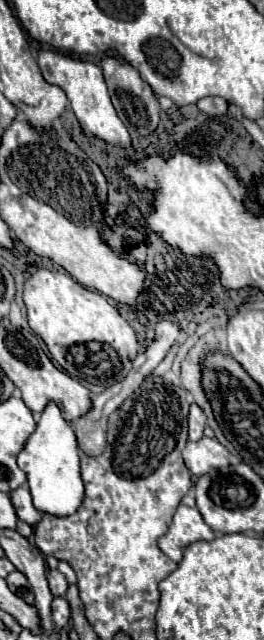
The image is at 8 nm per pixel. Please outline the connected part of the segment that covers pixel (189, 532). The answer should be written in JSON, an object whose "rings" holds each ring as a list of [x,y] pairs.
{"rings":[[[179,506],[169,530],[159,538],[159,548],[175,562],[181,562],[183,548],[197,540],[213,540],[215,532],[205,524],[197,508]]]}

